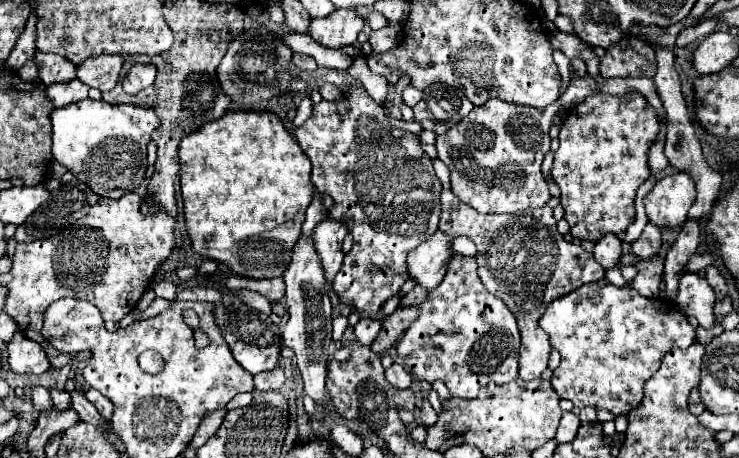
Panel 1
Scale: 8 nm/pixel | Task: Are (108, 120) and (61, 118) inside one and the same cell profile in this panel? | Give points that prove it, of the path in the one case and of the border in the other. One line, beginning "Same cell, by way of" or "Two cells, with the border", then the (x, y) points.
Same cell, by way of (85, 119)

